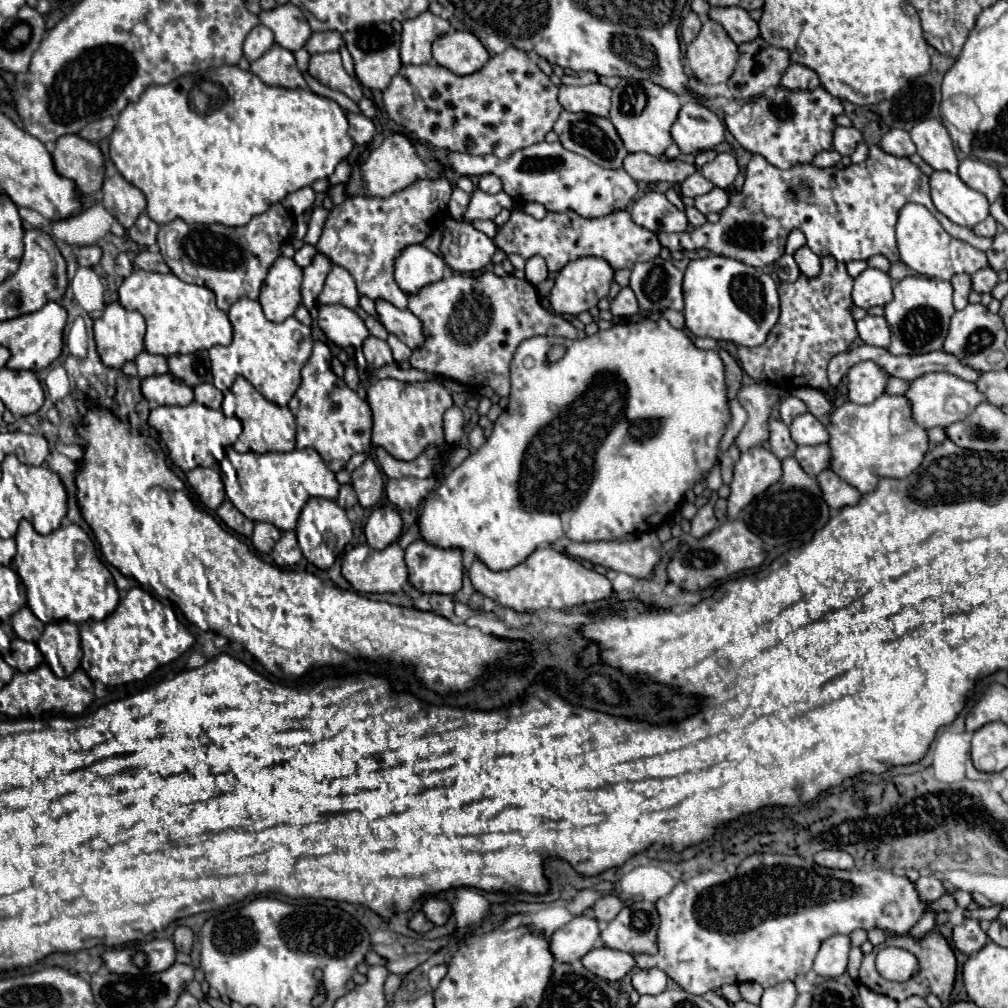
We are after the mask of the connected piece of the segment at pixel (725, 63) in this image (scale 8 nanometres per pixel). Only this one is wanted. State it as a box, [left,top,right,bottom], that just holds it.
[686,20,738,84]

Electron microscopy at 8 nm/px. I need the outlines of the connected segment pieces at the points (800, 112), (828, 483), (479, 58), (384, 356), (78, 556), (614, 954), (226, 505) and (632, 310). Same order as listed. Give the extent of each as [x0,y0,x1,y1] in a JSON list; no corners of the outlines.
[[724,86,842,168],[818,470,862,510],[432,32,490,76],[364,336,394,370],[14,520,118,622],[582,946,636,982],[216,500,254,536],[610,286,638,318]]

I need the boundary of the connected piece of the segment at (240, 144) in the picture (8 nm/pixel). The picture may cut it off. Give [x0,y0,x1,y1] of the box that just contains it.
[110,66,354,226]

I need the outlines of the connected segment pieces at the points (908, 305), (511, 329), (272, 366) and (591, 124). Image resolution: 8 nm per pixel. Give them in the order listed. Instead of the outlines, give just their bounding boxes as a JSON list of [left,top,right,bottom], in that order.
[[884,276,954,354],[408,272,584,396],[210,298,312,406],[554,110,628,170]]

